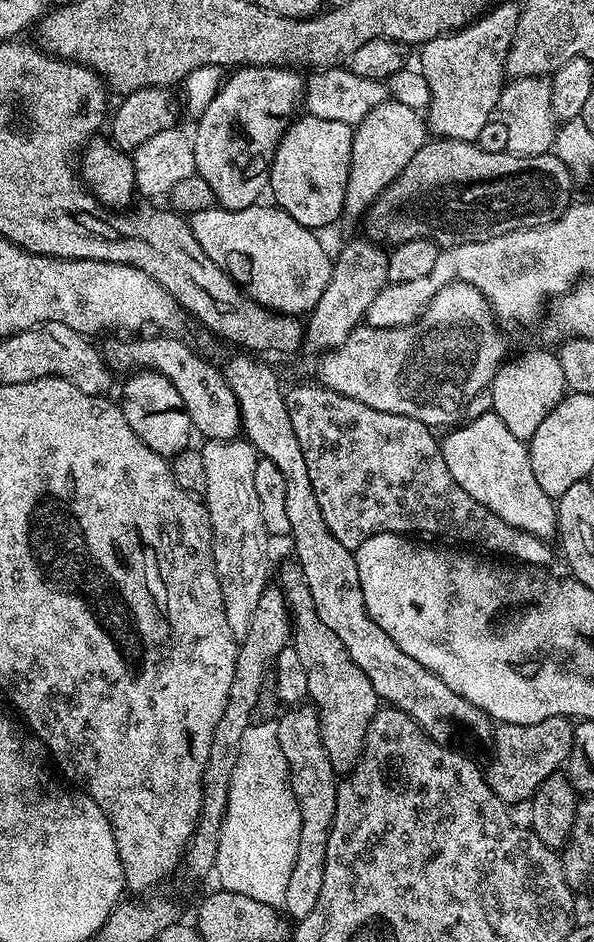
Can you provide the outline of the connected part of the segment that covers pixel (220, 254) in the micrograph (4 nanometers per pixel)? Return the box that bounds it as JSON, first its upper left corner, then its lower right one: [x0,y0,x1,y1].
[190,202,333,317]

